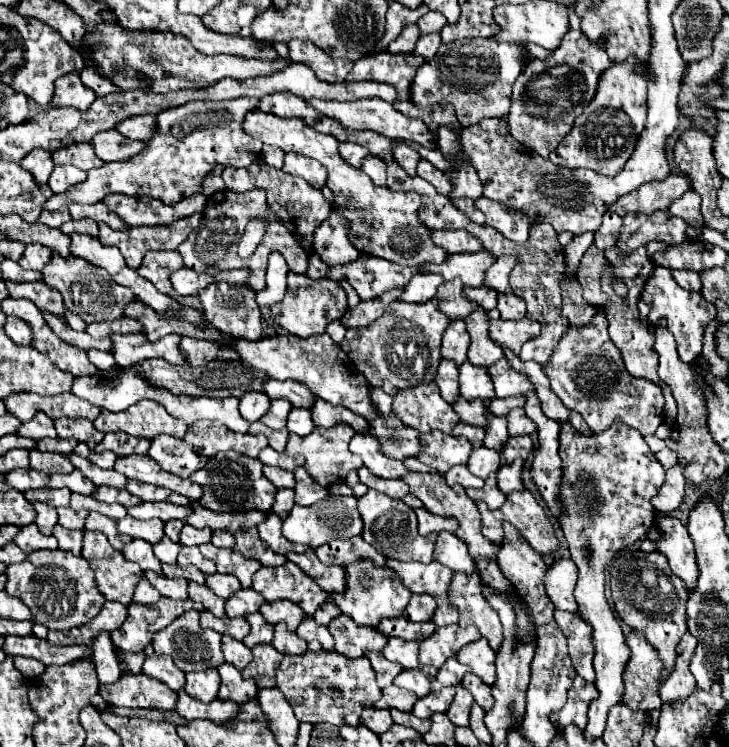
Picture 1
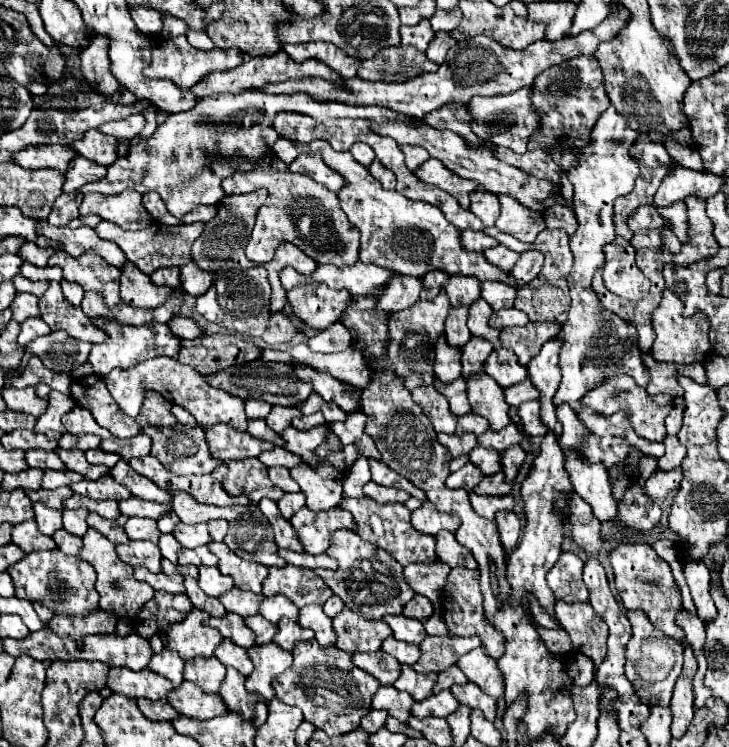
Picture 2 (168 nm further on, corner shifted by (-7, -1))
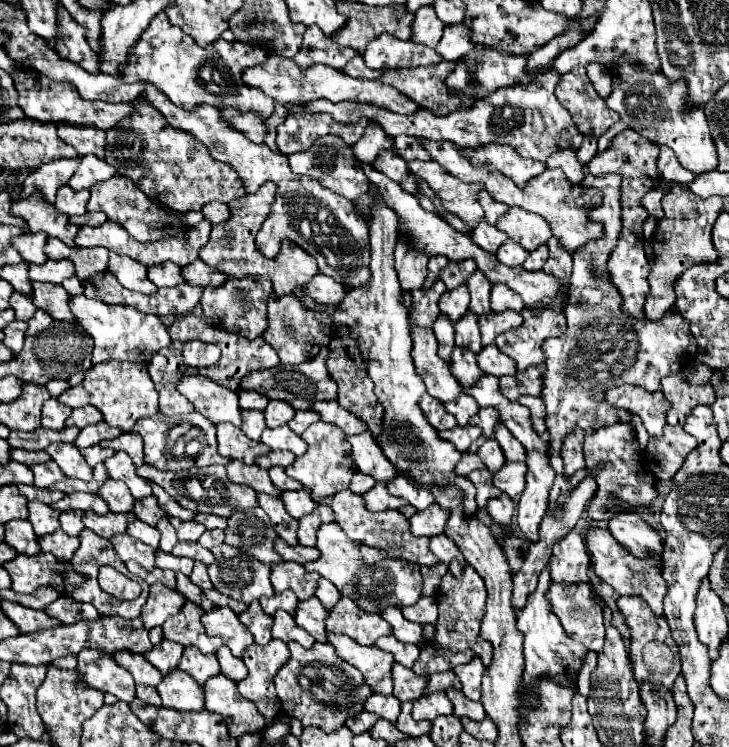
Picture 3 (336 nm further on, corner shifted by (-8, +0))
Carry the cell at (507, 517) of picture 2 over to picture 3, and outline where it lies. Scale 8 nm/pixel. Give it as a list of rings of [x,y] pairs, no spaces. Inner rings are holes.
[[[502,495],[502,497],[496,497],[492,501],[488,501],[488,515],[492,517],[492,521],[496,525],[500,525],[504,531],[510,529],[512,525],[512,515],[514,515],[514,503],[508,495]]]

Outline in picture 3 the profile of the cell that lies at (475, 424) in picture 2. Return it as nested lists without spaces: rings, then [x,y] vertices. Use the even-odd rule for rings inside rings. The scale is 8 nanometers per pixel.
[[[462,393],[456,401],[444,405],[444,407],[446,407],[448,413],[452,413],[456,417],[456,421],[458,421],[460,427],[466,427],[468,421],[470,421],[470,417],[474,417],[480,411],[480,407],[474,401],[474,397],[472,395],[466,395],[466,393]]]

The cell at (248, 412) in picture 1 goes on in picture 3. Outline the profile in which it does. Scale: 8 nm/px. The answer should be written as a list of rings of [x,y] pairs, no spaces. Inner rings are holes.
[[[240,391],[240,407],[242,409],[260,409],[264,411],[268,405],[268,397],[256,391]]]

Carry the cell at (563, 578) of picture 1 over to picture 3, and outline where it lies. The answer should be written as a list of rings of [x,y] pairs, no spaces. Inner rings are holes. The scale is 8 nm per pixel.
[[[570,531],[564,539],[556,543],[556,549],[550,559],[552,581],[558,585],[578,585],[588,583],[590,557],[584,549],[582,537],[576,531]]]

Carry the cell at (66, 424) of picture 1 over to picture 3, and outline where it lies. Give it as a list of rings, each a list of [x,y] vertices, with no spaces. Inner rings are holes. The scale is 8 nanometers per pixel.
[[[92,405],[88,407],[80,407],[80,409],[72,409],[72,415],[70,419],[66,421],[66,425],[74,425],[78,429],[84,429],[86,425],[94,425],[94,423],[100,423],[102,421],[102,413],[98,409],[92,409]]]

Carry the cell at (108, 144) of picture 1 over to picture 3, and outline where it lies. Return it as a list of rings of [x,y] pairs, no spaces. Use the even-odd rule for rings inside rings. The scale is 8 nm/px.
[[[58,125],[60,139],[72,145],[78,155],[96,155],[98,159],[104,159],[104,149],[106,149],[106,131],[96,129],[96,127],[82,127],[82,125]]]

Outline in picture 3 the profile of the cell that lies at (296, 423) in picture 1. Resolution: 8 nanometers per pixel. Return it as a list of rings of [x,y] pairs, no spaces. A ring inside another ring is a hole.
[[[296,411],[294,419],[288,423],[288,427],[290,427],[294,433],[302,435],[302,433],[304,433],[312,423],[316,423],[318,419],[320,419],[320,415],[314,413],[314,411]]]

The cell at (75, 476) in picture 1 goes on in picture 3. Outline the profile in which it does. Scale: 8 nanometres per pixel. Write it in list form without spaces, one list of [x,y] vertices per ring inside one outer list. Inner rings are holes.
[[[56,461],[32,465],[32,471],[34,471],[34,485],[36,487],[50,487],[52,483],[56,483],[56,481],[60,481],[60,479],[66,477],[60,471],[60,467],[56,465]]]

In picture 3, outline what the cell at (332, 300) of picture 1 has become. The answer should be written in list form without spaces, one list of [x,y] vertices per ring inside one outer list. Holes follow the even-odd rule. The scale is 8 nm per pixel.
[[[322,273],[312,277],[312,281],[302,287],[302,291],[314,303],[320,303],[320,305],[338,305],[346,295],[344,285],[336,283],[332,277],[326,277]]]

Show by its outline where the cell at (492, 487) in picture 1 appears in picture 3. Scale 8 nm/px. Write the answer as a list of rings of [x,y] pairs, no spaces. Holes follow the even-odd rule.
[[[506,463],[500,471],[494,473],[492,483],[506,495],[518,497],[524,491],[524,473],[526,465],[524,463]]]

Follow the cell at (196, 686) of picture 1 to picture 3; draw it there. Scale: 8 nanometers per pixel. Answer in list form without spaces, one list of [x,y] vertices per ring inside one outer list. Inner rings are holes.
[[[194,647],[184,649],[184,655],[180,659],[178,669],[192,675],[200,685],[204,685],[208,681],[208,677],[220,673],[220,665],[218,665],[216,655],[204,655]]]

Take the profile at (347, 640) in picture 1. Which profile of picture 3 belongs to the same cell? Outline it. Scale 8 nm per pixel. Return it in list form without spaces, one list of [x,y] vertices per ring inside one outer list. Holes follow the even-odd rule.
[[[342,597],[336,603],[336,609],[330,611],[326,629],[332,633],[344,633],[360,645],[374,645],[378,637],[392,635],[392,627],[378,613],[364,613],[348,597]]]

